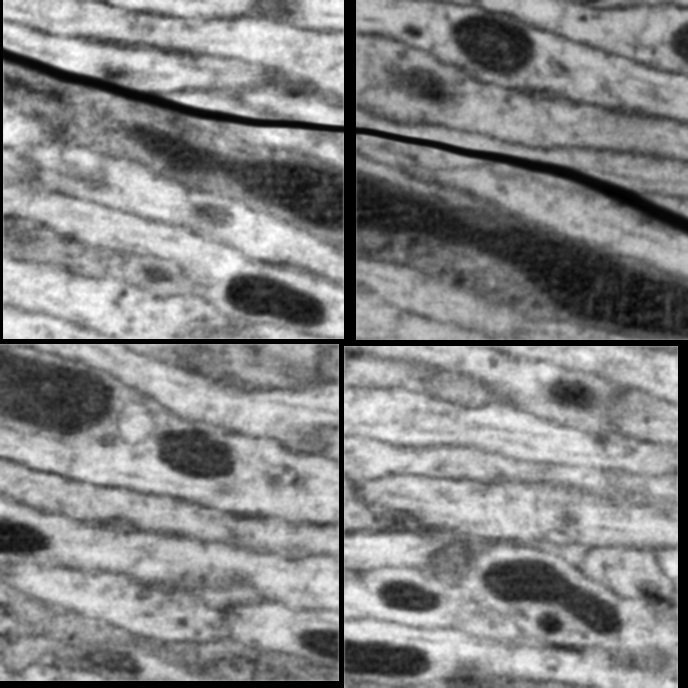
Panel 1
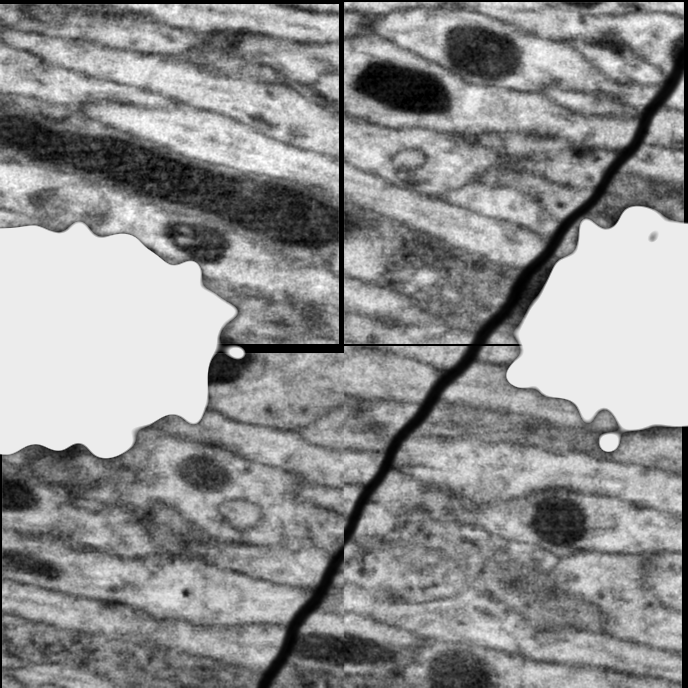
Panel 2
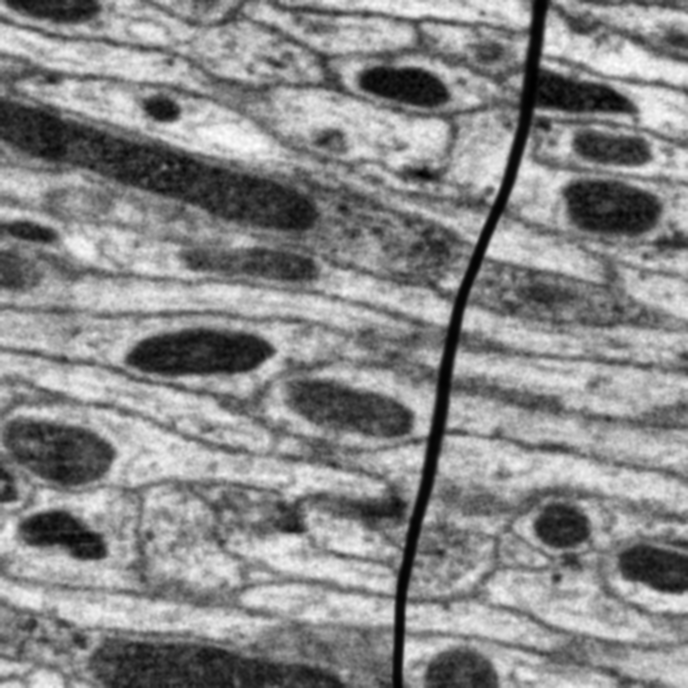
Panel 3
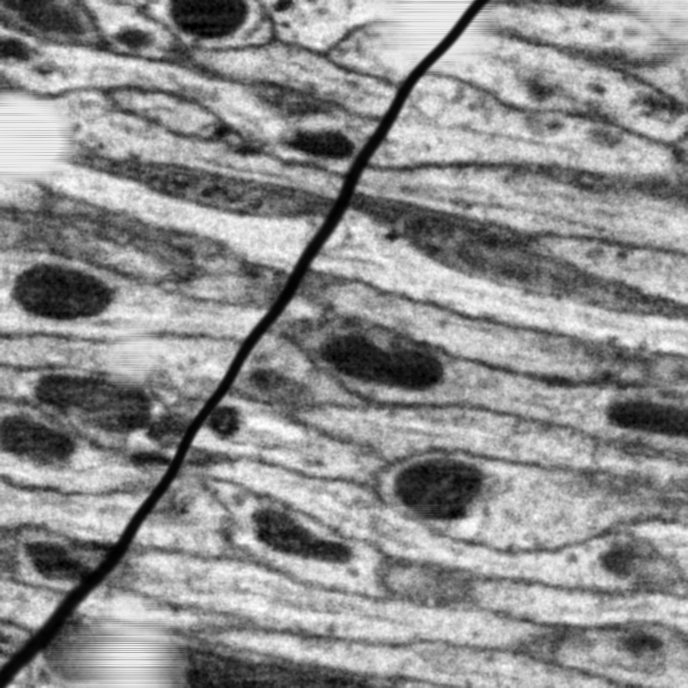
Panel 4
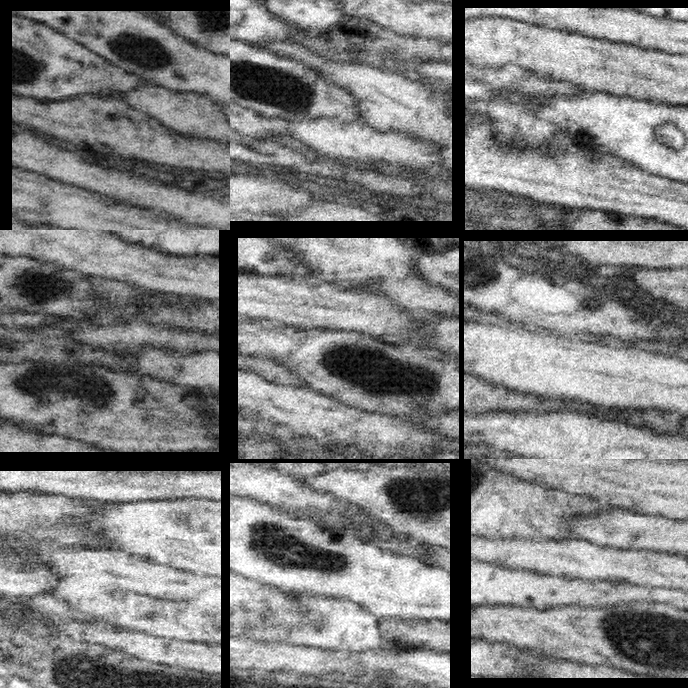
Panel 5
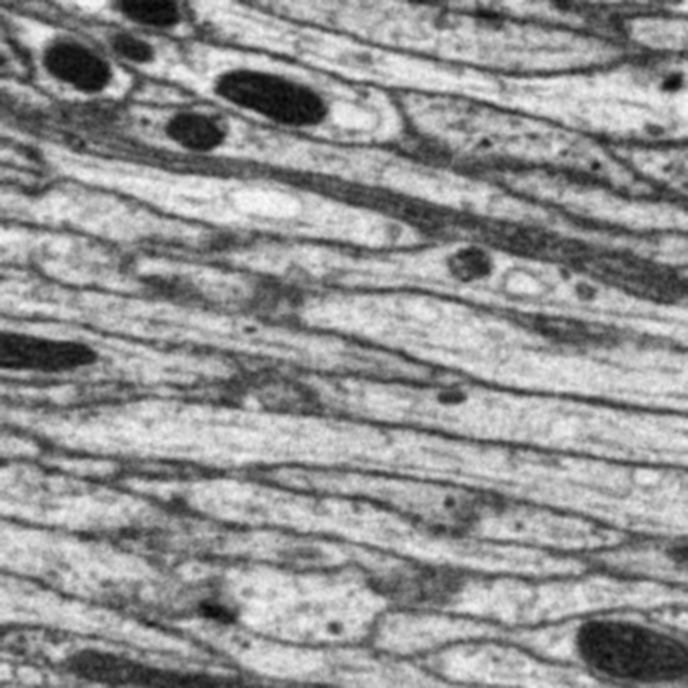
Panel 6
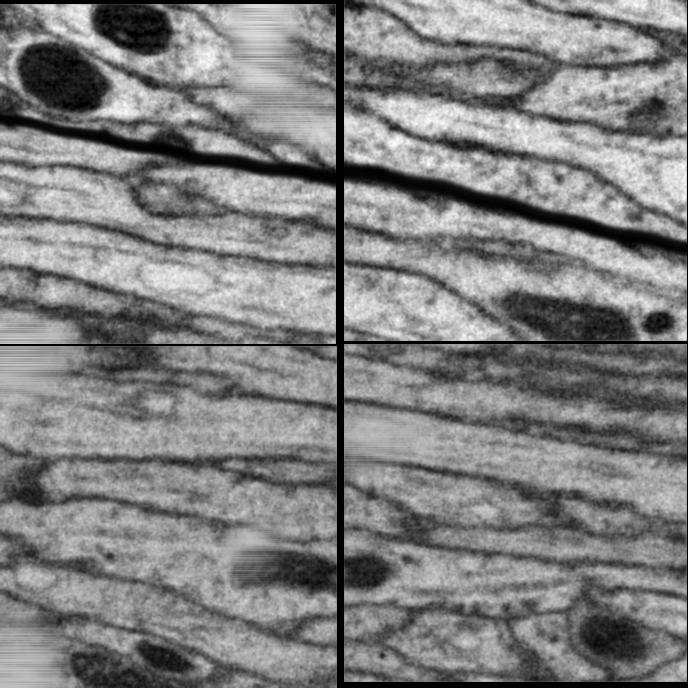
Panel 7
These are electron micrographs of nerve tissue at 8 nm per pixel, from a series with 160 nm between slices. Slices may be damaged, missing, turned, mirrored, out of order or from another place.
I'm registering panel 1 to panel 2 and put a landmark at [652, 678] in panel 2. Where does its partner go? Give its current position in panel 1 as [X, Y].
[652, 675]

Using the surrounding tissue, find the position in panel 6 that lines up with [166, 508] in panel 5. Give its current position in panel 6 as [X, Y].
[175, 496]

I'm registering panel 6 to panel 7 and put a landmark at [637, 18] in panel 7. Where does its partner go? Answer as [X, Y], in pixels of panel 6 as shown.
[640, 12]

